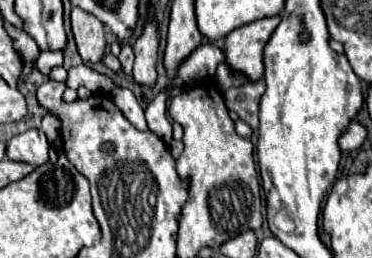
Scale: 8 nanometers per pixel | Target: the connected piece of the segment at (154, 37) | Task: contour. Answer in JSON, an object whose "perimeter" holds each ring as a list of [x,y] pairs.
{"perimeter":[[[156,24],[144,26],[142,36],[134,42],[134,82],[152,88],[156,84],[156,60],[158,60],[158,32]]]}

